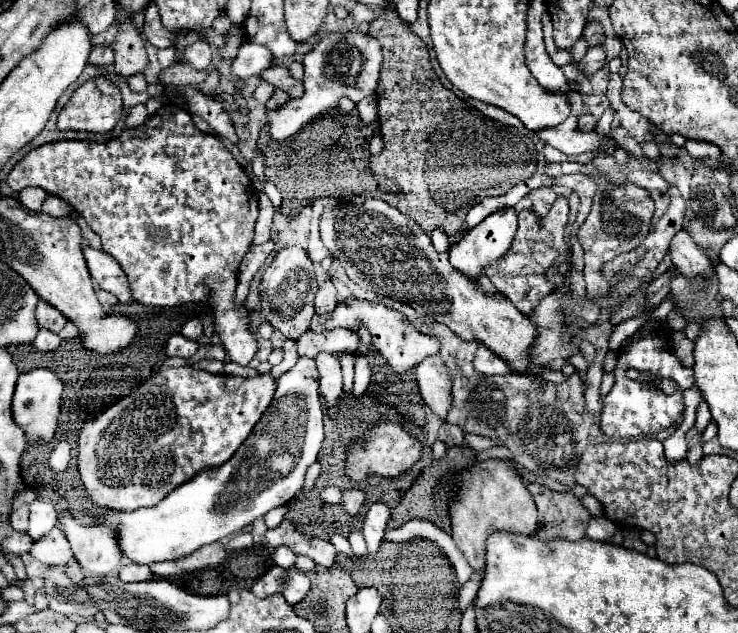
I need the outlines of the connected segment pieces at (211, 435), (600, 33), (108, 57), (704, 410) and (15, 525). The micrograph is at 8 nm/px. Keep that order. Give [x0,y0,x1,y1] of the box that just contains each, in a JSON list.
[[8,301,276,511],[582,21,604,47],[88,45,114,69],[694,401,710,433],[10,507,28,531]]

